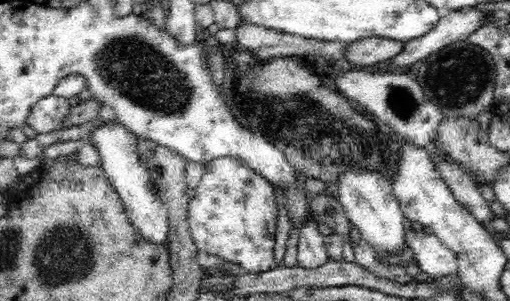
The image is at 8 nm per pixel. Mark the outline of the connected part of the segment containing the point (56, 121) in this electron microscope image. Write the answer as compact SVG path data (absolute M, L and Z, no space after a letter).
M51 95L41 98L30 107L26 123L38 134L49 133L60 129L62 119L69 113L72 106L69 99Z

